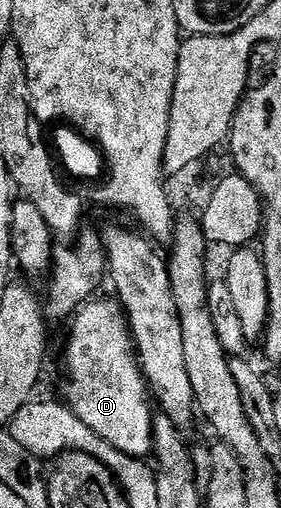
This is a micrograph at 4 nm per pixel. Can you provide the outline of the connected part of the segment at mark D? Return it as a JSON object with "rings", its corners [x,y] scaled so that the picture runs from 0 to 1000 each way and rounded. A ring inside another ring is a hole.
{"rings":[[[406,587],[324,589],[281,604],[253,638],[235,685],[231,793],[406,882],[448,896],[523,900],[544,888],[548,807],[431,596]]]}

